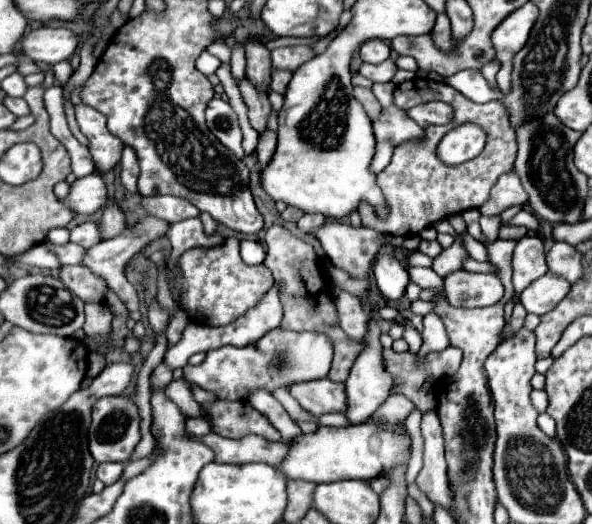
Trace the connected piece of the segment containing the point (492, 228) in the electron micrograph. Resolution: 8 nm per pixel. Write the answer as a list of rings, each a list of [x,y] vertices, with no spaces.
[[[482,216],[482,218],[480,218],[480,226],[482,226],[482,234],[484,234],[482,244],[486,244],[486,242],[494,242],[494,240],[498,238],[498,228],[500,228],[500,220],[498,220],[498,216],[492,216],[492,218]]]

